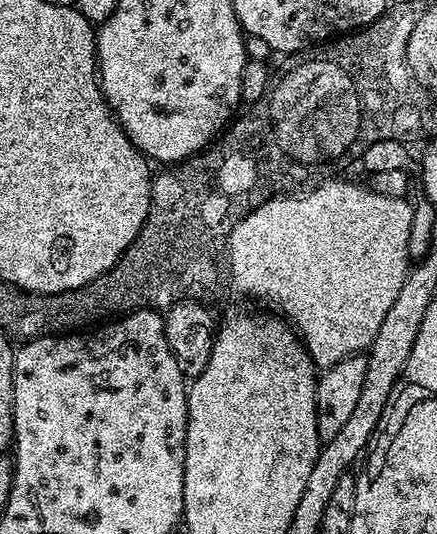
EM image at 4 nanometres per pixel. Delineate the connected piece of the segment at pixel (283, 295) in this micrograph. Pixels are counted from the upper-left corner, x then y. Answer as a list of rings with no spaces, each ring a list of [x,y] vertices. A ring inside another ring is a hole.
[[[342,180],[323,181],[318,184],[320,186],[308,191],[307,194],[295,193],[293,196],[275,196],[268,199],[264,204],[260,204],[260,208],[256,208],[245,218],[239,218],[228,239],[229,246],[234,250],[234,272],[237,274],[234,290],[238,294],[240,292],[247,294],[250,298],[259,298],[260,301],[267,302],[274,309],[271,311],[277,312],[289,322],[300,335],[302,345],[305,346],[310,359],[318,368],[335,366],[340,364],[340,360],[369,351],[372,340],[376,340],[376,332],[380,332],[380,323],[384,321],[384,316],[388,316],[388,308],[392,308],[396,296],[400,296],[400,288],[404,288],[404,280],[412,265],[408,250],[409,222],[413,216],[411,203],[406,198],[380,196],[365,185],[362,187],[354,182],[338,181]]]

